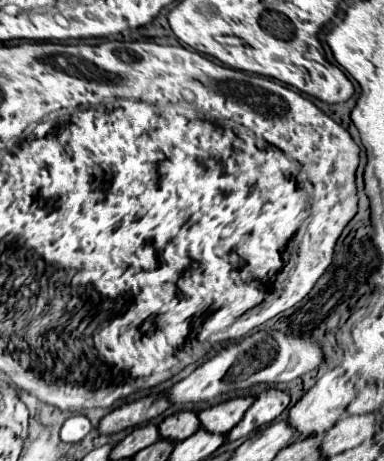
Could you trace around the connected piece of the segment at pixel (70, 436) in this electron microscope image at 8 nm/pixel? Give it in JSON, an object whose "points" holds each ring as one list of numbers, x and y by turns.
{"points":[[73,414,71,418,65,420,63,428,61,428,61,440,63,442,77,442,81,440,85,434,89,434,89,430,93,428,91,420,83,414]]}

